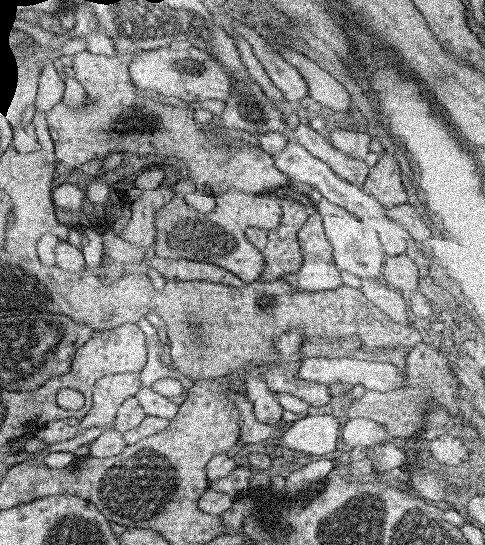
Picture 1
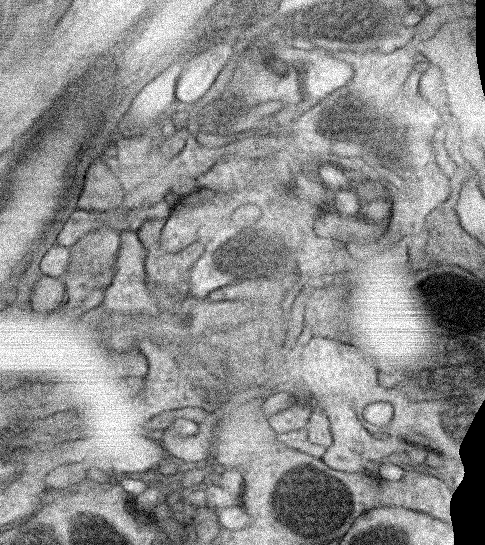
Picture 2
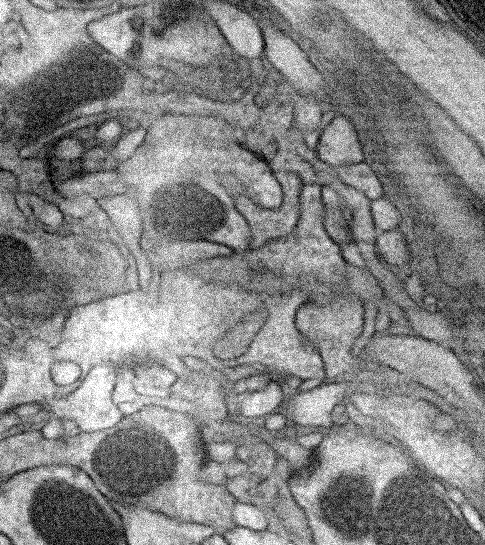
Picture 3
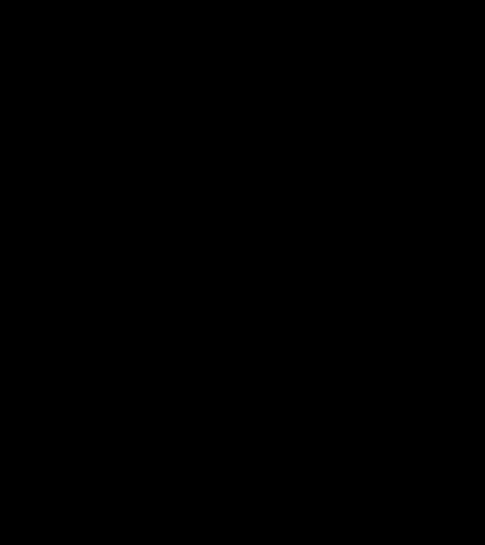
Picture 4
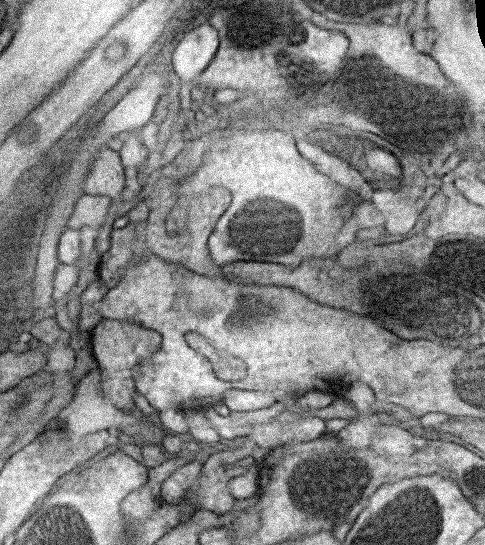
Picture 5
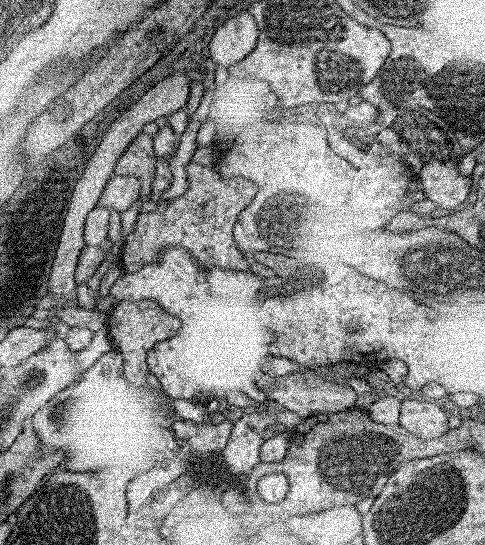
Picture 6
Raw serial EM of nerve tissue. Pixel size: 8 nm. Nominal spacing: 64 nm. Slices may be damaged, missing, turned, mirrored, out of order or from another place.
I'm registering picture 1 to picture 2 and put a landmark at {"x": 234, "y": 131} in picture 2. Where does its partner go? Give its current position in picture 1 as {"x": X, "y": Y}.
{"x": 250, "y": 129}

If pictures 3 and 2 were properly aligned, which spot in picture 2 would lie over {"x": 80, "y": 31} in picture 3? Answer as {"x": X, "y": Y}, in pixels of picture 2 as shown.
{"x": 358, "y": 73}

